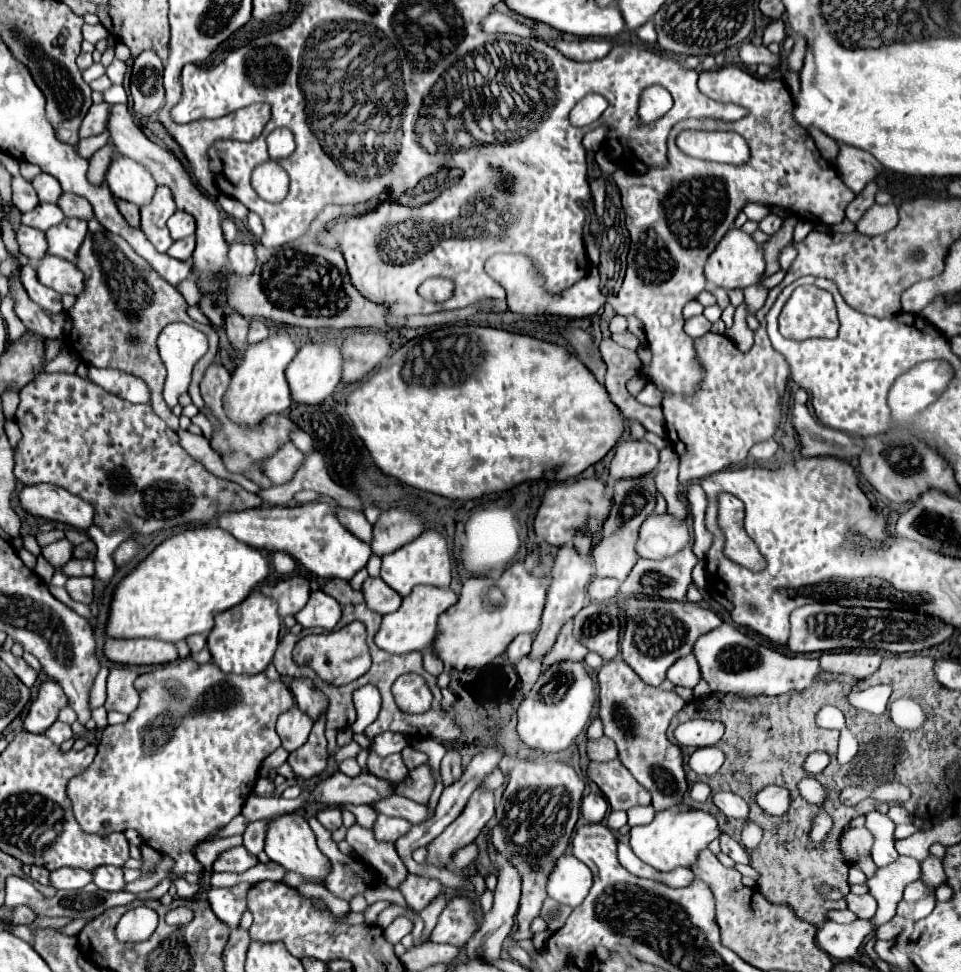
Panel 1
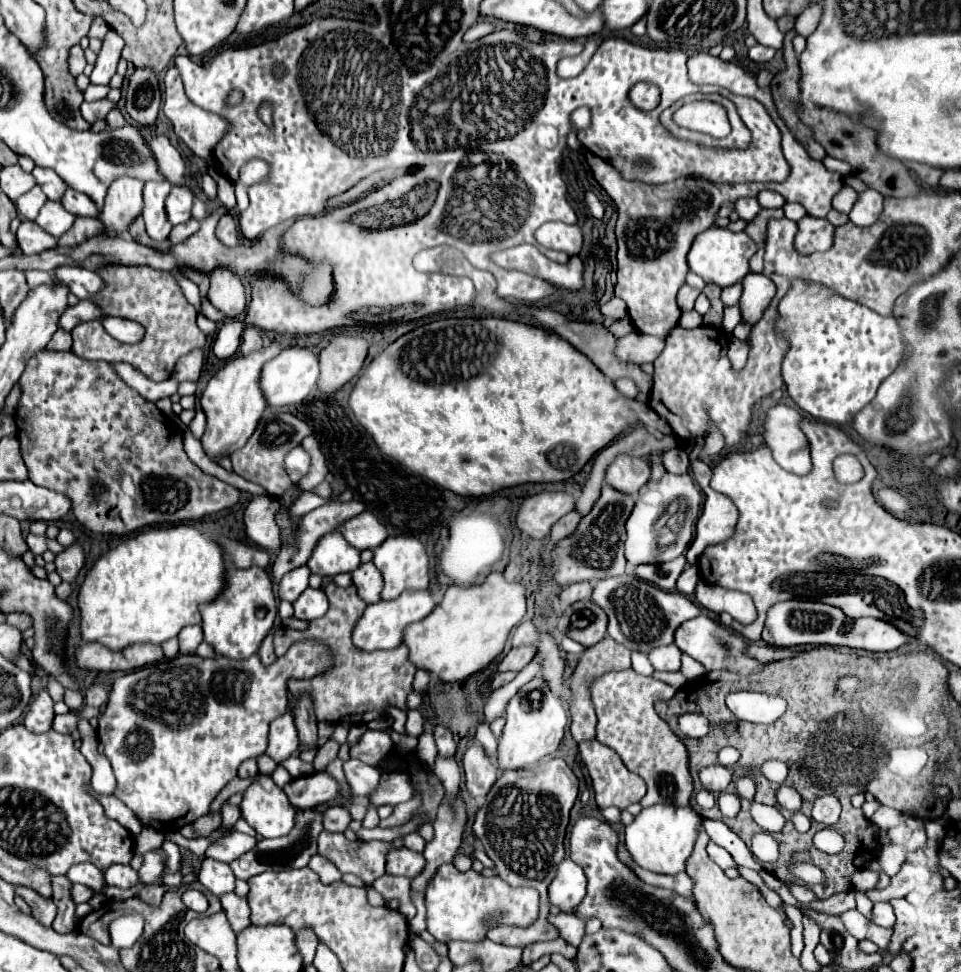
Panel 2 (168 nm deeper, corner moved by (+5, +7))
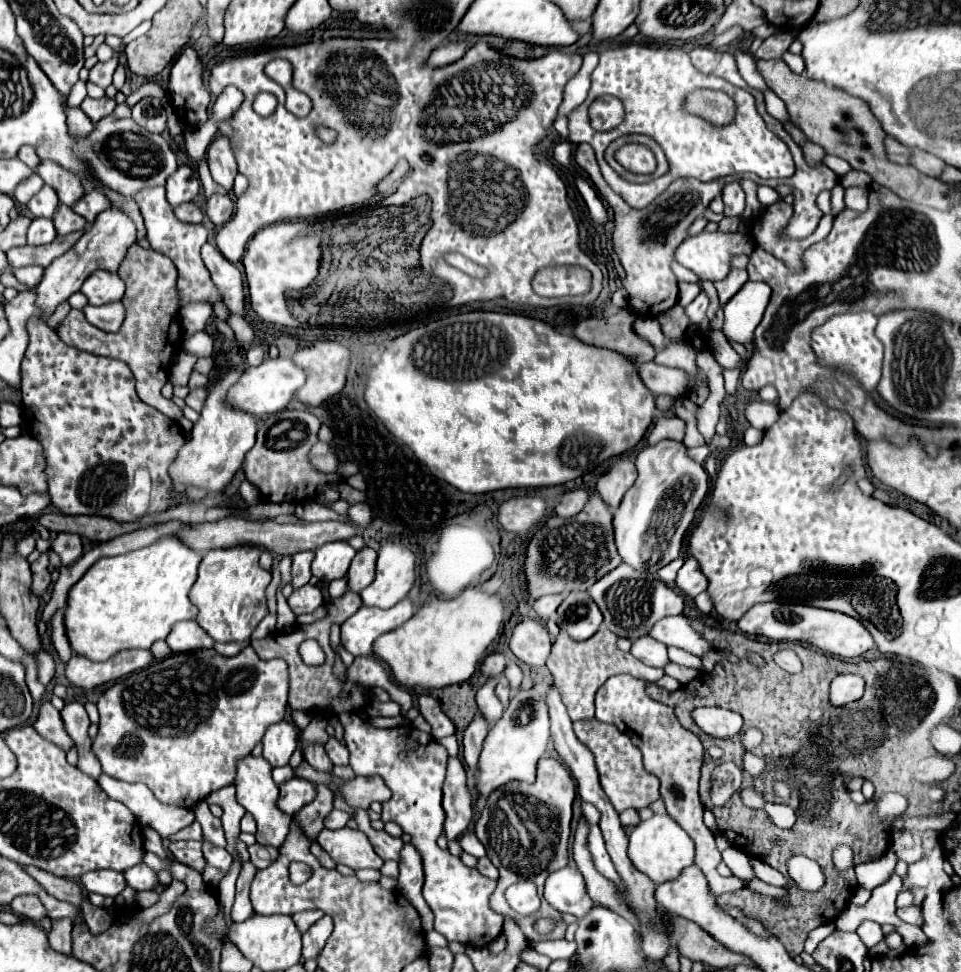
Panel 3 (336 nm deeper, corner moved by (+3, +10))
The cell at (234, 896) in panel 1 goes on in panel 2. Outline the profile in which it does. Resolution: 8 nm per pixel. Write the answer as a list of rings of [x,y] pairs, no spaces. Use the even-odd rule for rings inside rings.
[[[205,857],[199,871],[199,881],[215,895],[229,893],[235,889],[235,875],[229,867],[229,863],[215,861],[211,857]]]

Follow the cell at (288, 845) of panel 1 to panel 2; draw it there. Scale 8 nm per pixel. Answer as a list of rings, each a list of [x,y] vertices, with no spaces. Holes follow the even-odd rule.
[[[257,773],[251,785],[243,791],[243,801],[239,805],[241,817],[261,835],[261,837],[281,837],[293,829],[295,809],[277,787],[271,775]]]

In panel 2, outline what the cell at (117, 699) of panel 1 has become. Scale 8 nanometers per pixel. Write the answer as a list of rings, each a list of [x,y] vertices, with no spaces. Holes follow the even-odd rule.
[[[93,685],[85,693],[85,705],[103,707],[107,703],[107,697],[109,697],[109,689],[105,689],[103,685]]]

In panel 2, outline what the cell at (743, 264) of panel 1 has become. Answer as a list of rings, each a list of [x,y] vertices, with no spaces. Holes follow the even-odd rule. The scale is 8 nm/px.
[[[709,227],[699,233],[687,253],[687,263],[693,273],[703,277],[707,283],[715,283],[719,287],[729,287],[739,283],[749,273],[749,257],[757,251],[755,243],[749,239],[745,231],[733,233],[727,227]]]

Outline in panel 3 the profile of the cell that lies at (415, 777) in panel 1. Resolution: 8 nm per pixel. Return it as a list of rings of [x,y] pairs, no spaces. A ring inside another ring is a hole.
[[[355,776],[349,784],[341,786],[341,794],[347,804],[353,808],[369,810],[371,802],[387,802],[391,798],[391,790],[383,784],[381,776]]]

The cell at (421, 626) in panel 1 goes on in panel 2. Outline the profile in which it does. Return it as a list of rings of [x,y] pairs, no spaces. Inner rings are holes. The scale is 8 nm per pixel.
[[[405,591],[399,599],[393,601],[379,601],[373,605],[367,605],[363,615],[353,627],[353,645],[361,651],[377,651],[377,649],[395,649],[401,645],[403,627],[409,623],[415,623],[423,617],[427,617],[435,607],[435,601],[429,591]]]

